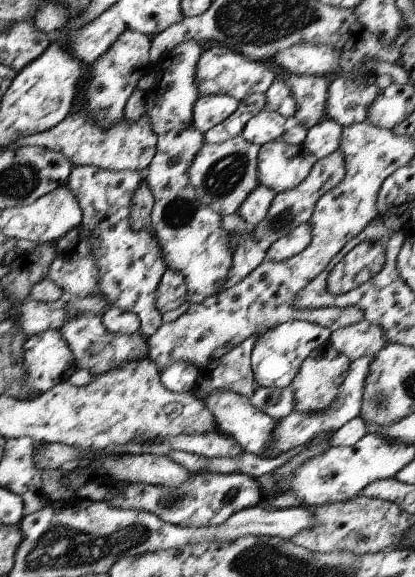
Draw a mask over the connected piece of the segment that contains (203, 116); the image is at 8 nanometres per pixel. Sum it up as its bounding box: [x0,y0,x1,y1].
[192,96,239,133]

